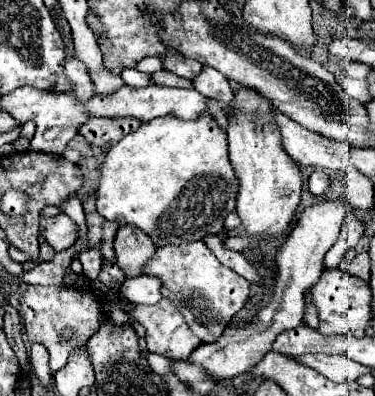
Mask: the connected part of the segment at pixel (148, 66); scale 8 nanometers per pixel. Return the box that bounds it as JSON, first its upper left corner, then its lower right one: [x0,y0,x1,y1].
[137,57,163,73]

